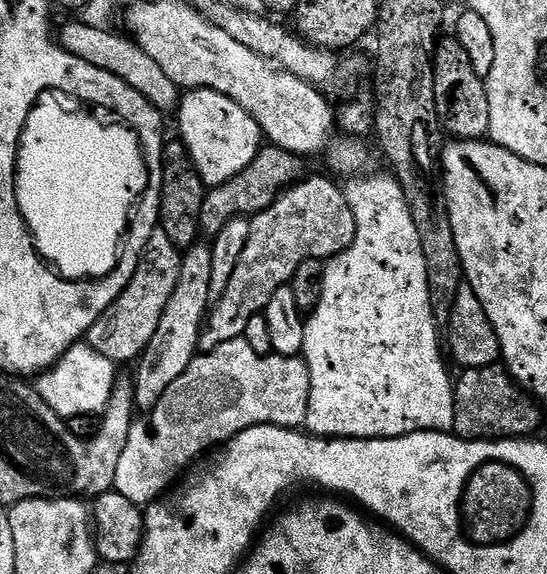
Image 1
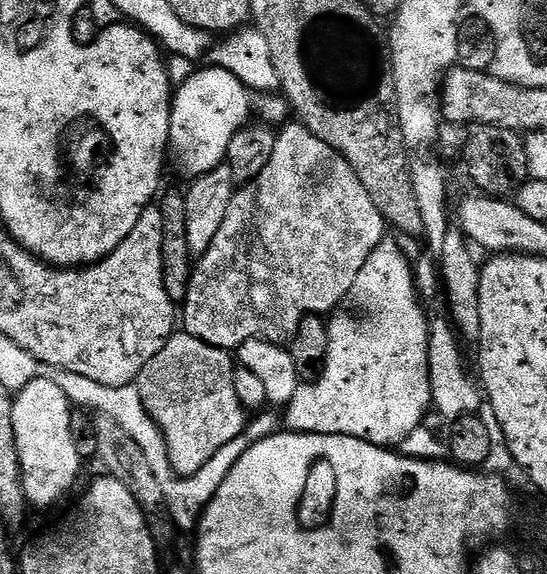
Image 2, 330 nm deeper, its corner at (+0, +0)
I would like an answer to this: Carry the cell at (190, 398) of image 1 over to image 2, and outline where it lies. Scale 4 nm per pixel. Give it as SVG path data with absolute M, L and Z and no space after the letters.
M183 330L170 337L141 370L135 386L146 414L154 418L164 435L170 466L176 475L194 474L226 442L245 435L250 416L238 402L238 394L234 394L233 371L233 357L225 349L215 348Z

